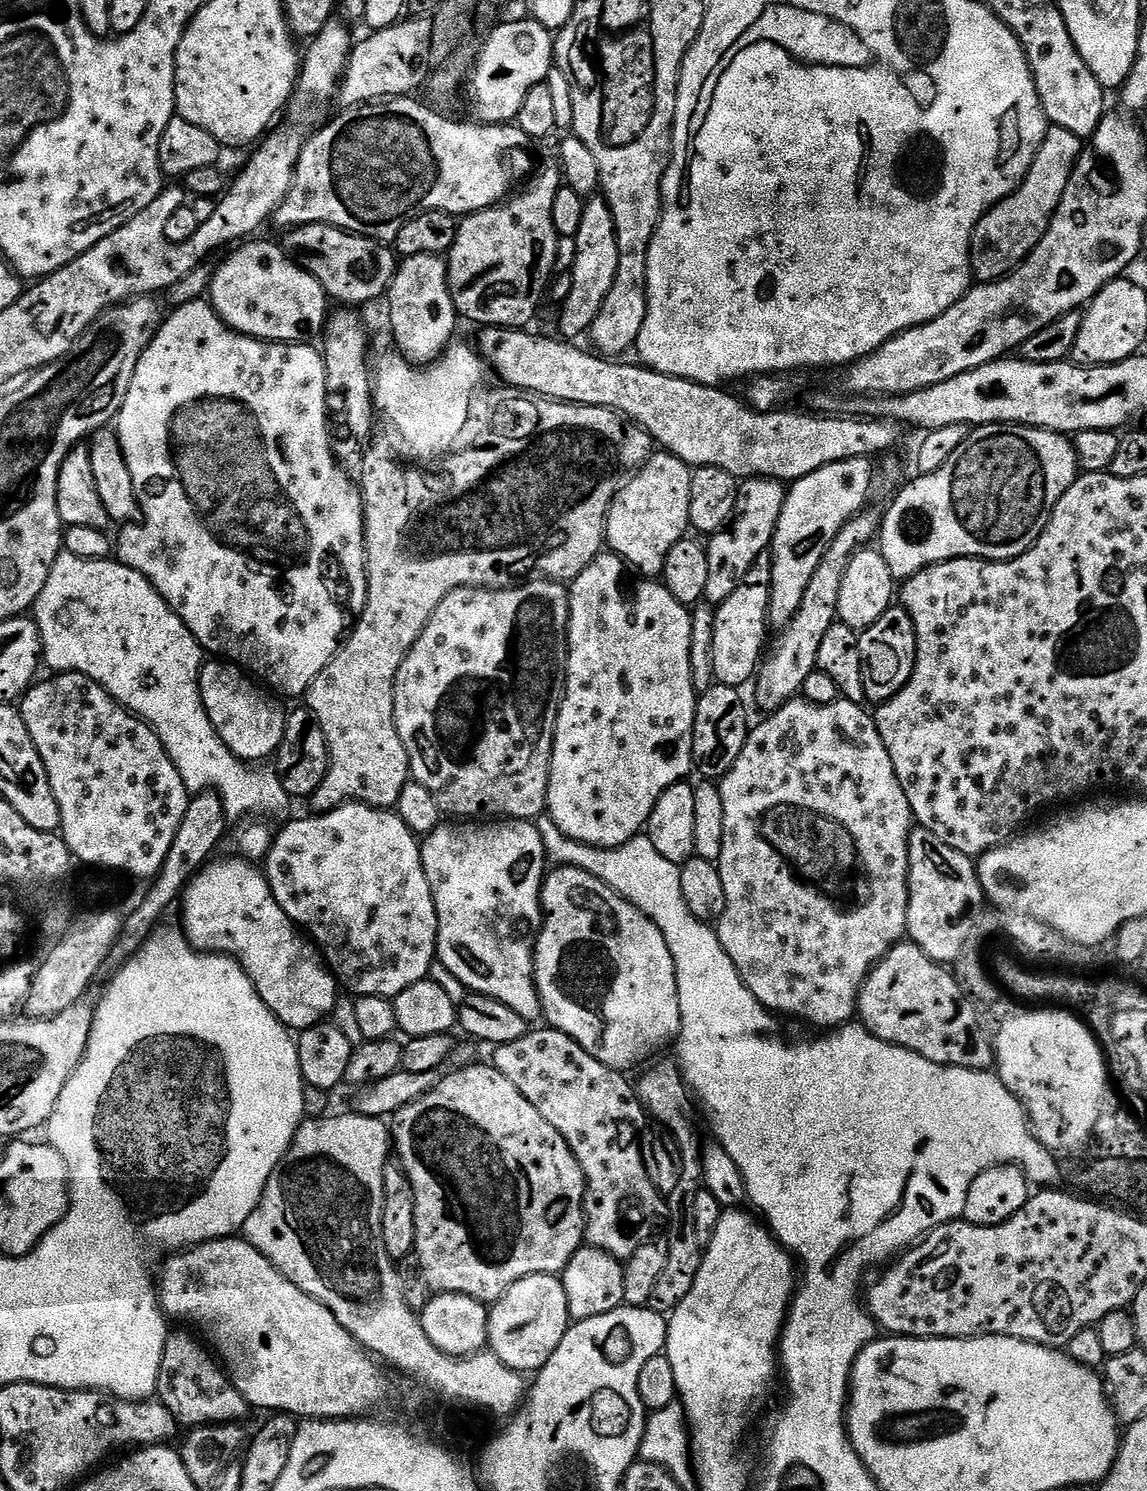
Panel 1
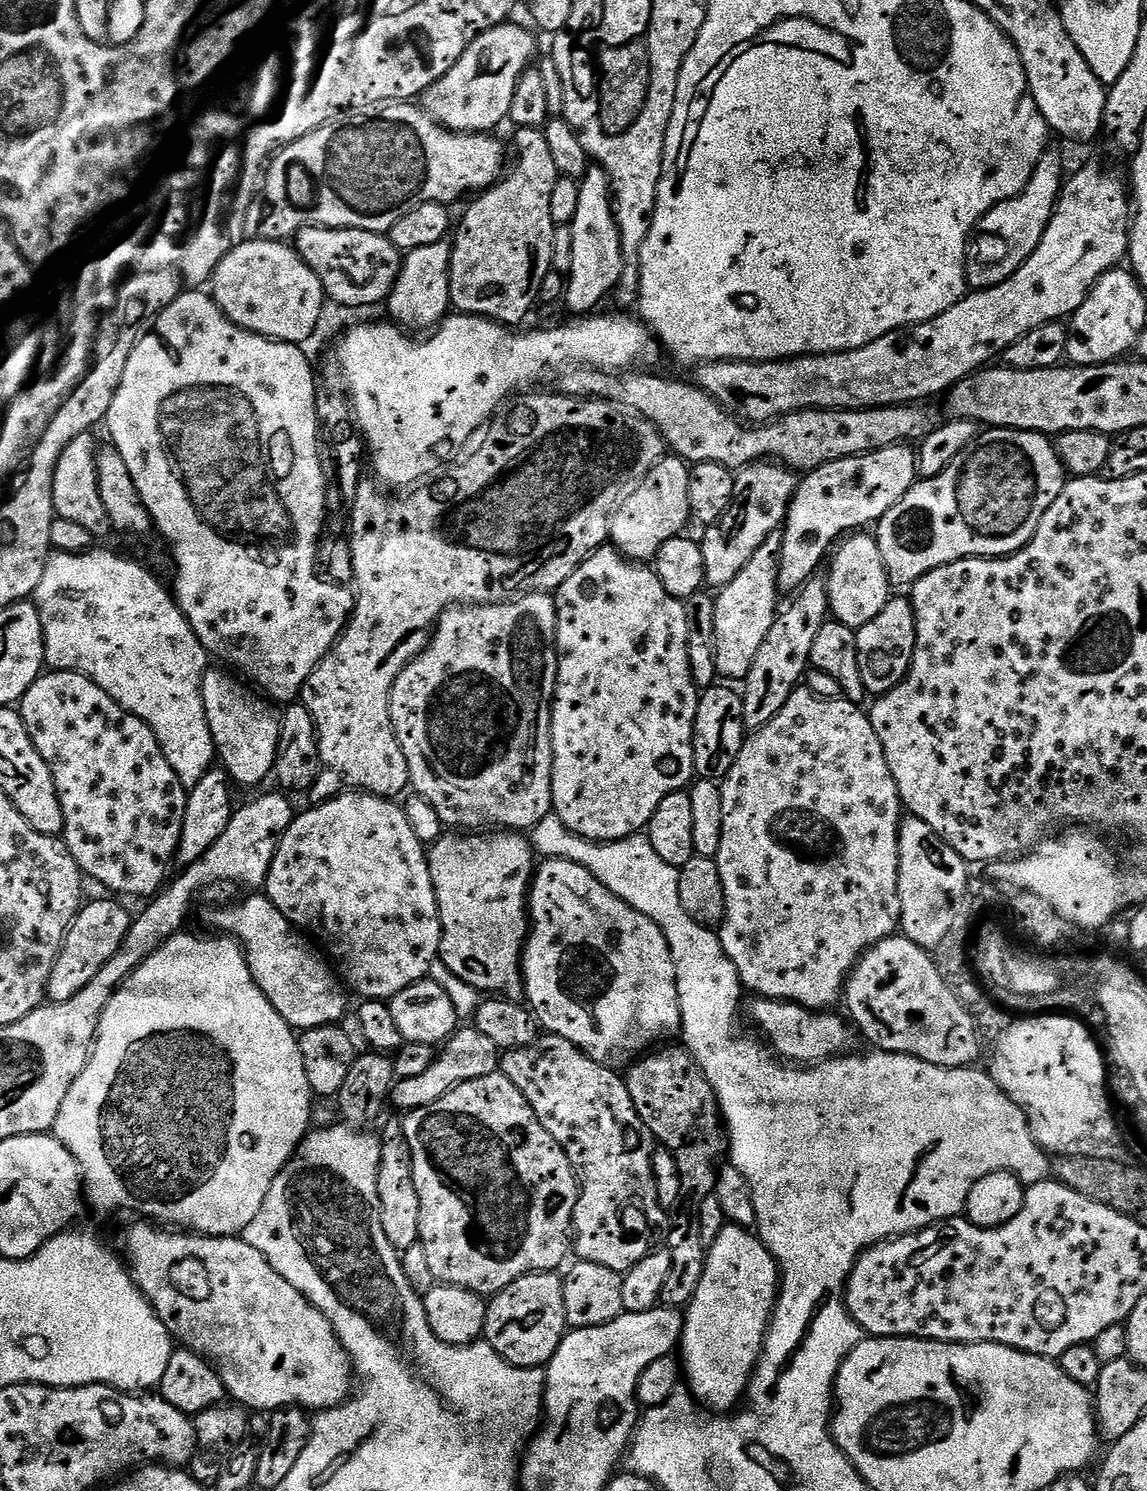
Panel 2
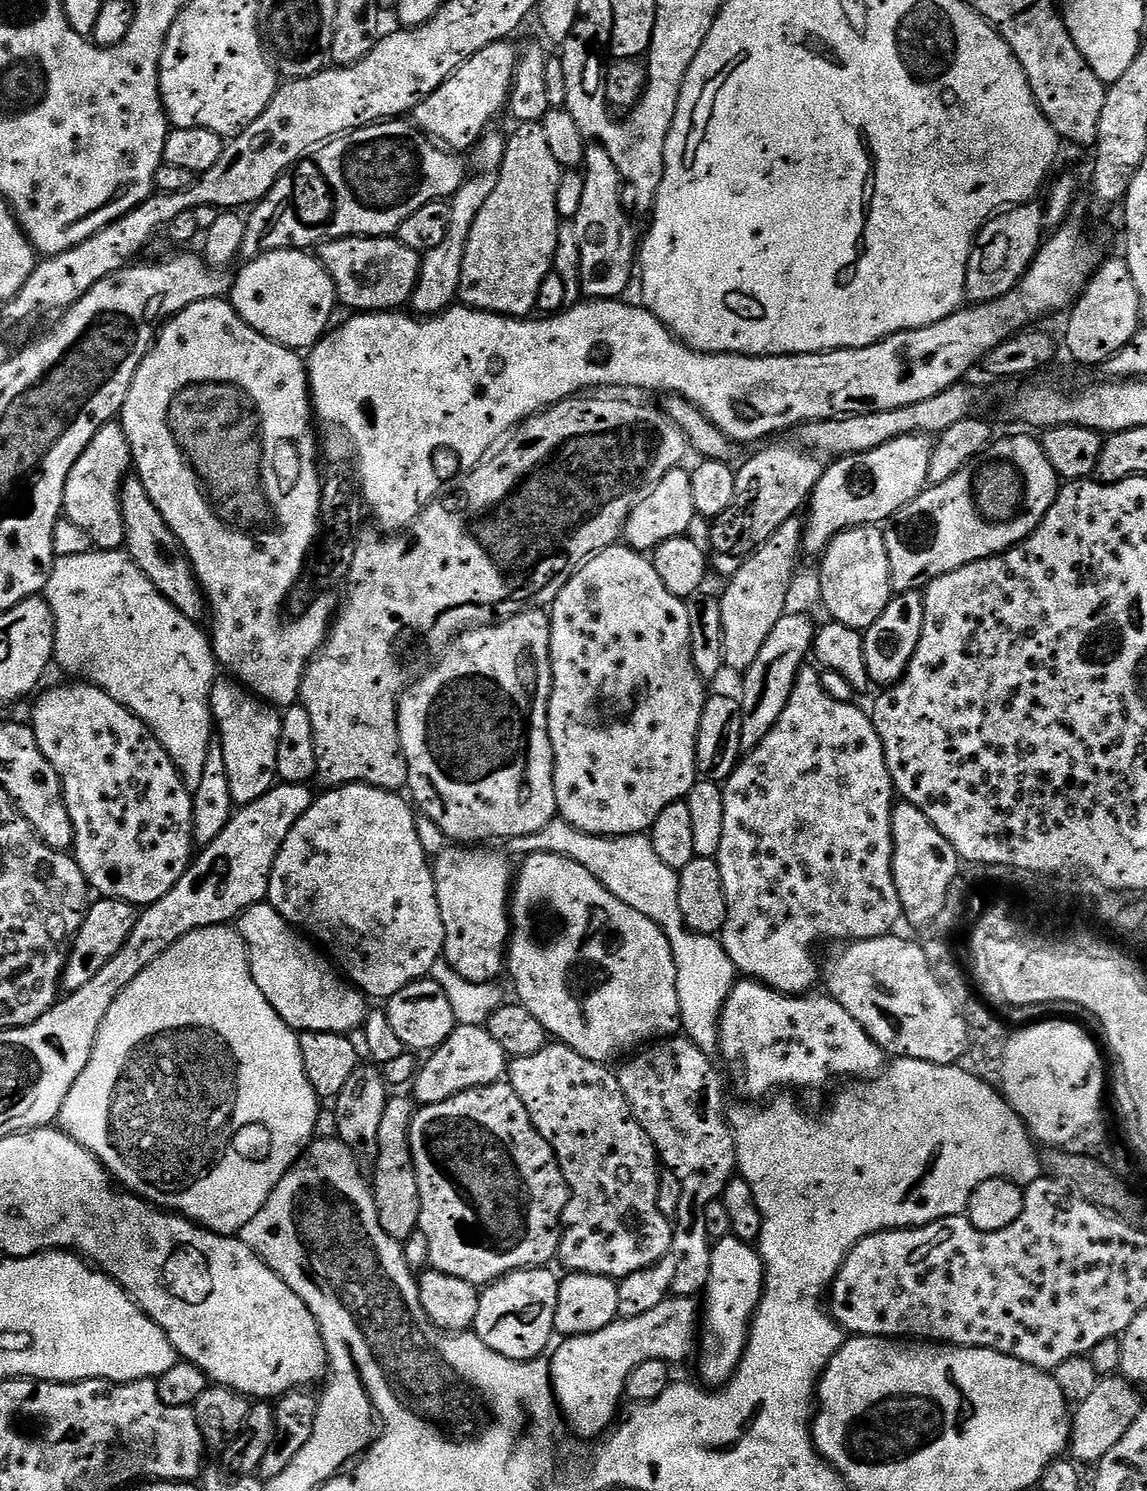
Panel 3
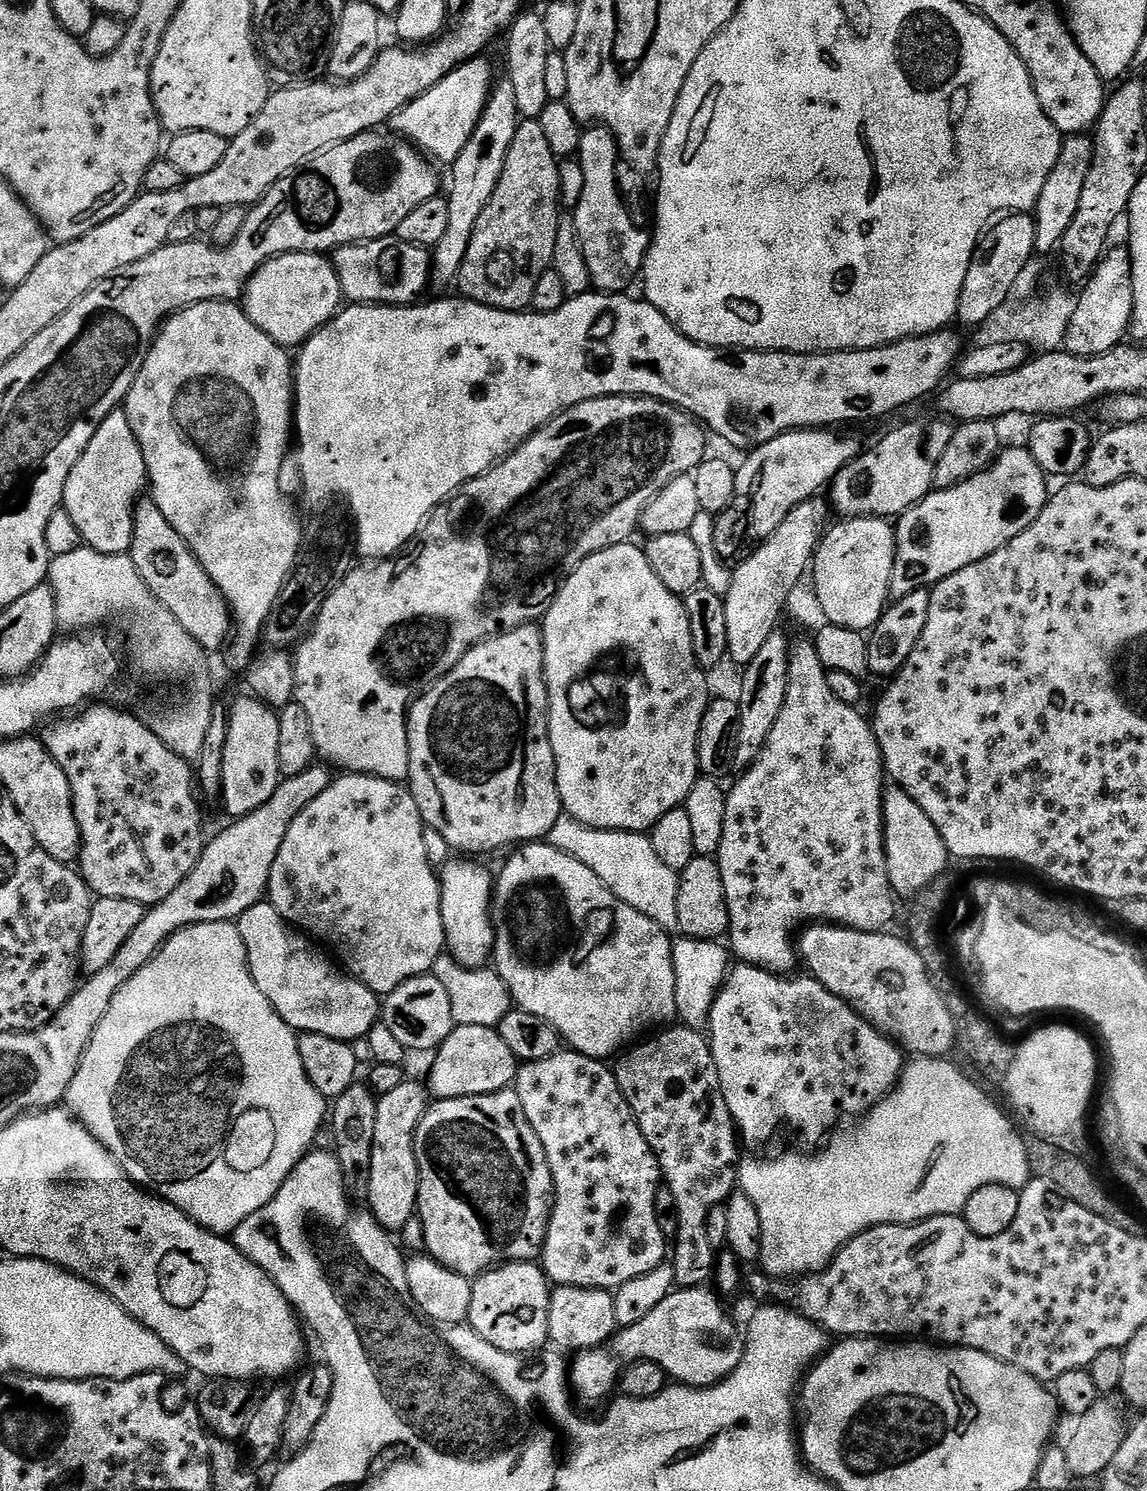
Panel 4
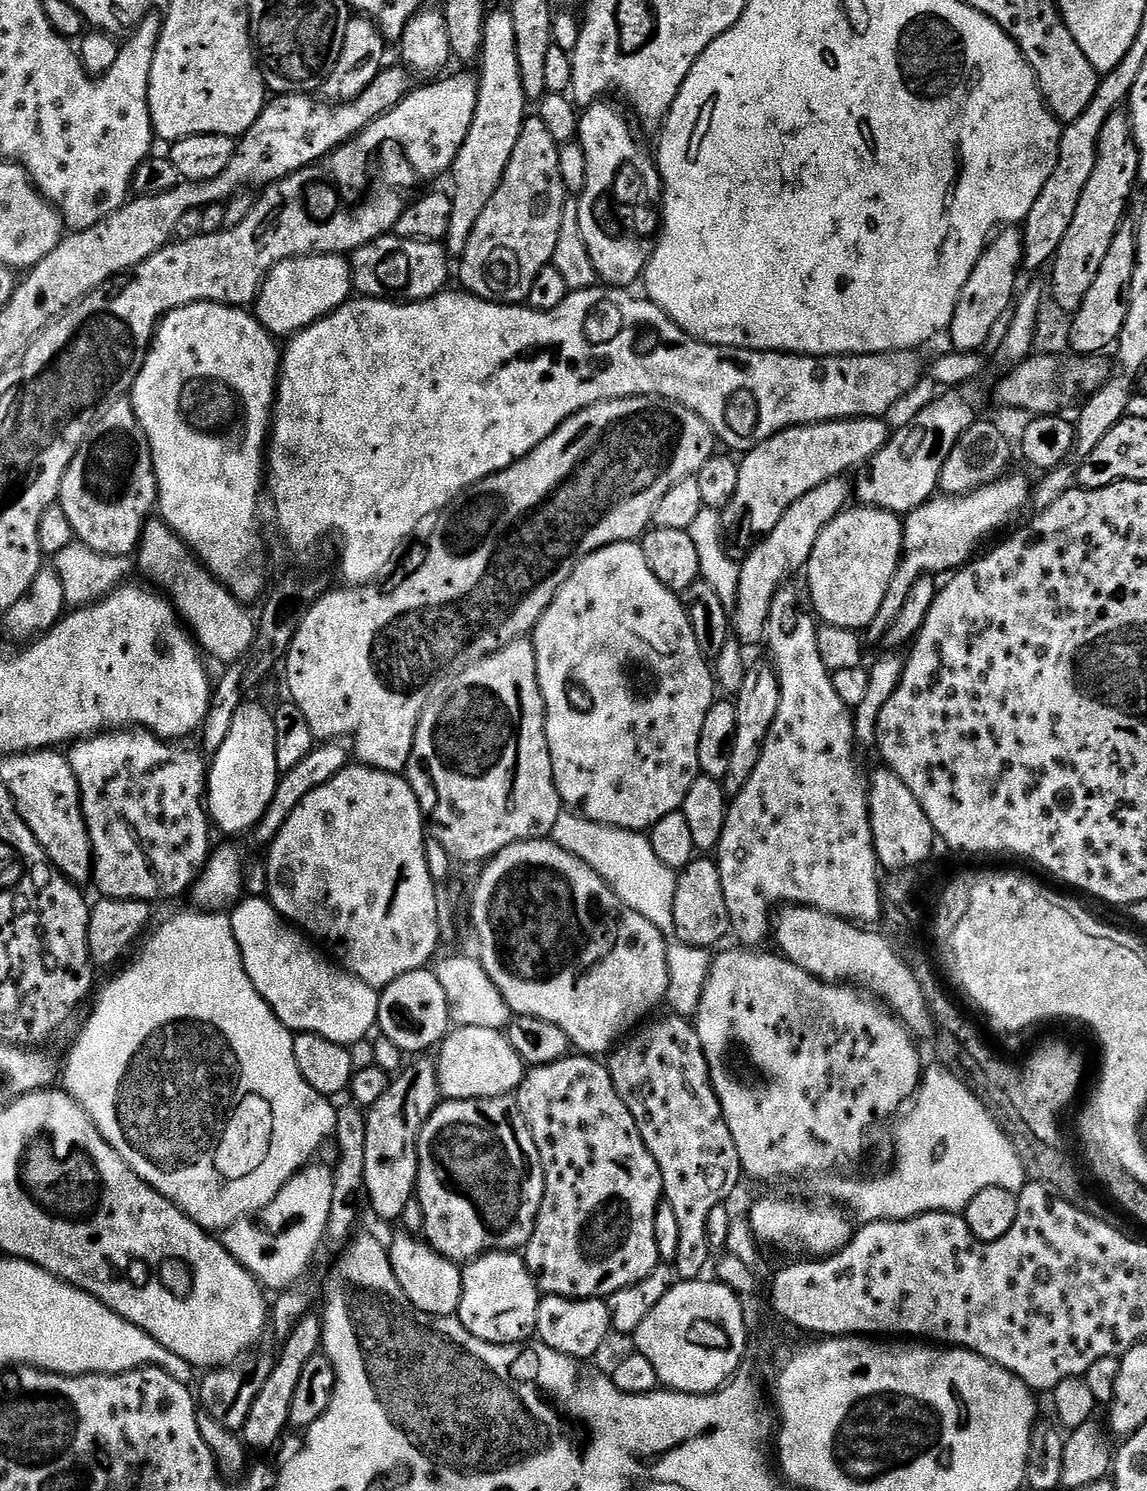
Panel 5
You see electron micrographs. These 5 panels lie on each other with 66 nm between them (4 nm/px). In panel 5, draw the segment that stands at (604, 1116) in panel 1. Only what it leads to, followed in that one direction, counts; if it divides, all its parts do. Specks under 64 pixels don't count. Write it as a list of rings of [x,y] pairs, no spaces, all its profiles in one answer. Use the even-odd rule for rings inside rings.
[[[569,1054],[558,1062],[537,1064],[525,1071],[524,1080],[516,1089],[514,1098],[530,1126],[530,1134],[534,1134],[534,1146],[538,1146],[544,1171],[542,1206],[538,1210],[534,1234],[528,1245],[522,1249],[526,1266],[536,1279],[536,1287],[541,1293],[550,1296],[565,1296],[571,1300],[603,1300],[613,1296],[618,1290],[626,1290],[626,1286],[634,1286],[634,1282],[642,1282],[642,1278],[646,1278],[646,1274],[650,1274],[650,1270],[654,1270],[662,1262],[658,1254],[658,1242],[654,1242],[654,1214],[662,1203],[664,1183],[658,1162],[640,1137],[640,1131],[634,1122],[634,1114],[630,1114],[626,1102],[618,1098],[618,1090],[614,1090],[614,1082],[607,1067],[599,1059],[583,1054]]]

